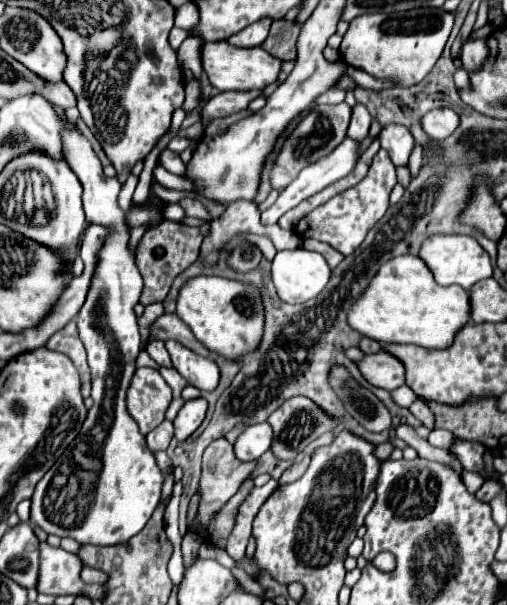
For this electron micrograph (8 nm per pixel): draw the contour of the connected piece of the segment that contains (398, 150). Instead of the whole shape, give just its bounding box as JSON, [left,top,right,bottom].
[379,124,415,166]

